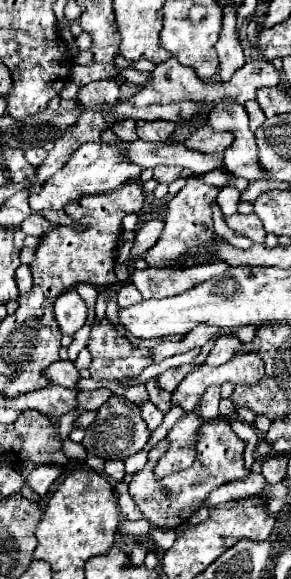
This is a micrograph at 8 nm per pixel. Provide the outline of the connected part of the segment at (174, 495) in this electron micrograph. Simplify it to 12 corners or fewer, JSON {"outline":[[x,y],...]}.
{"outline":[[230,422],[200,426],[194,464],[156,480],[166,438],[134,472],[130,496],[150,532],[174,530],[212,490],[244,480],[246,442]]}

